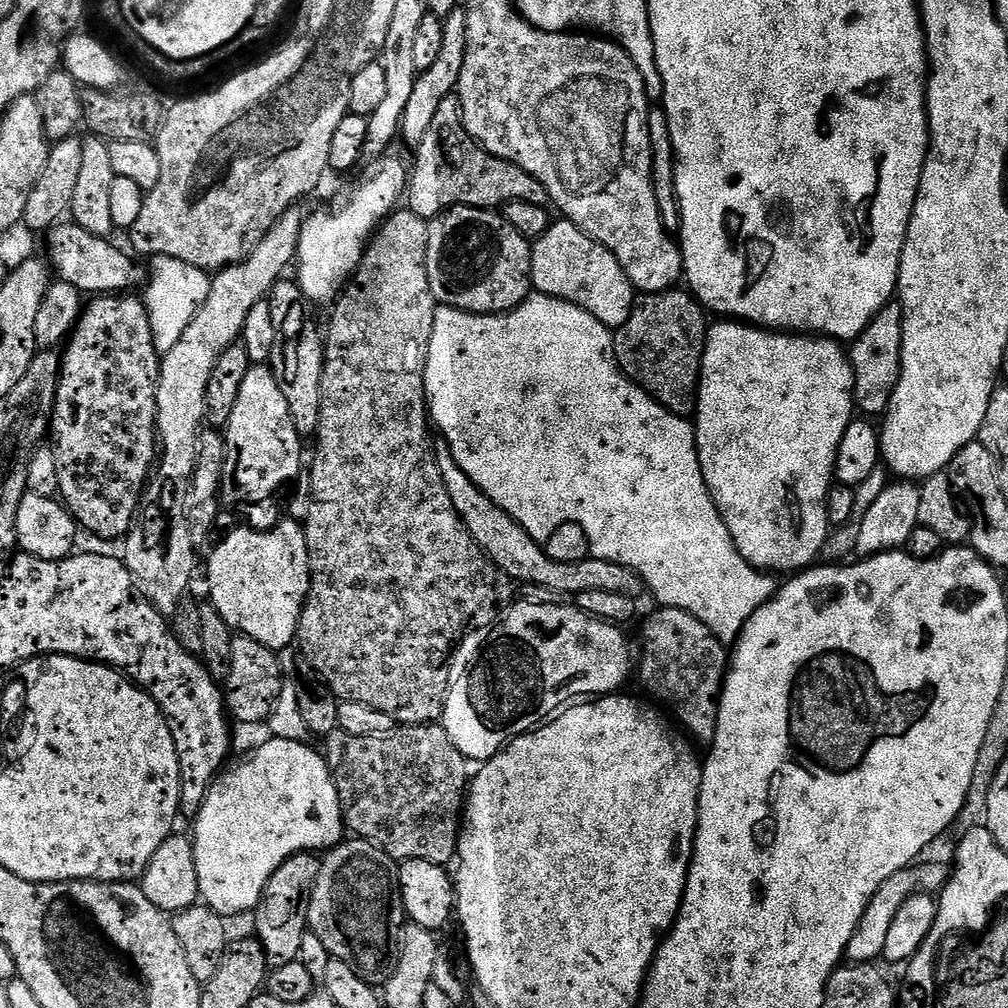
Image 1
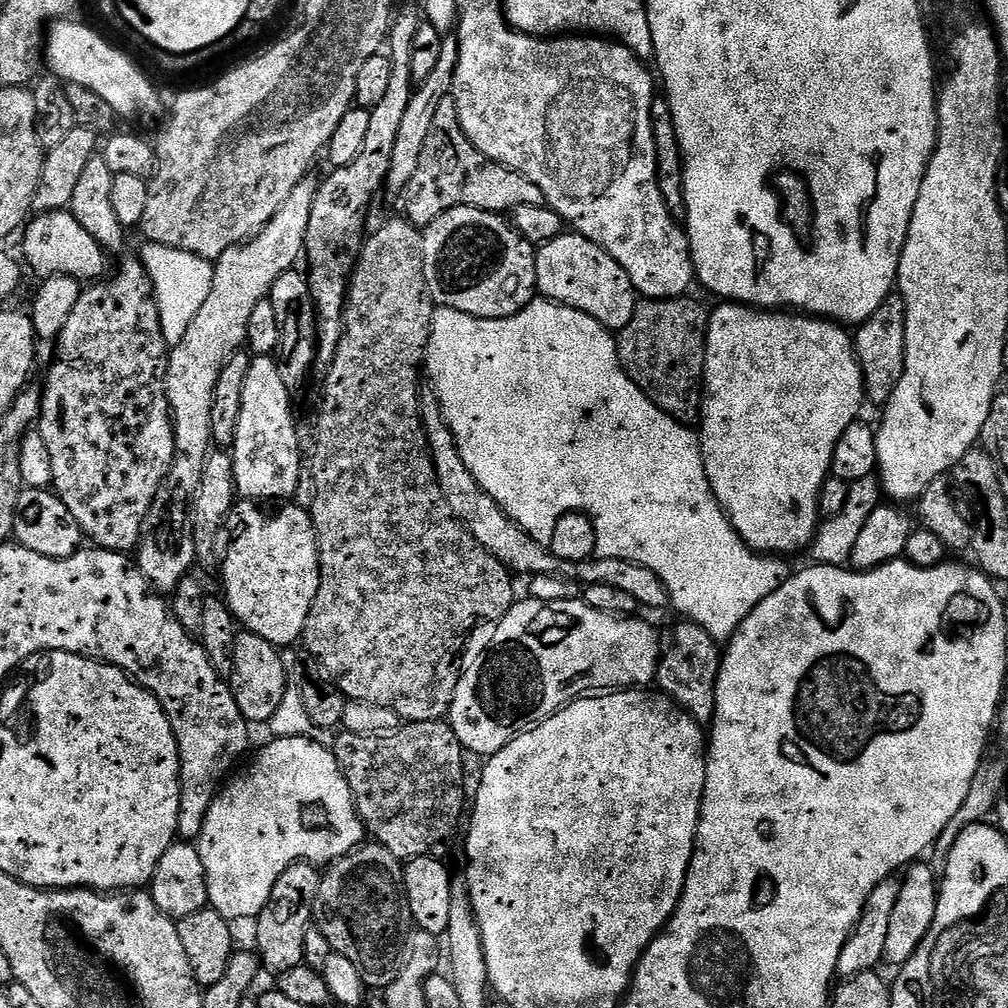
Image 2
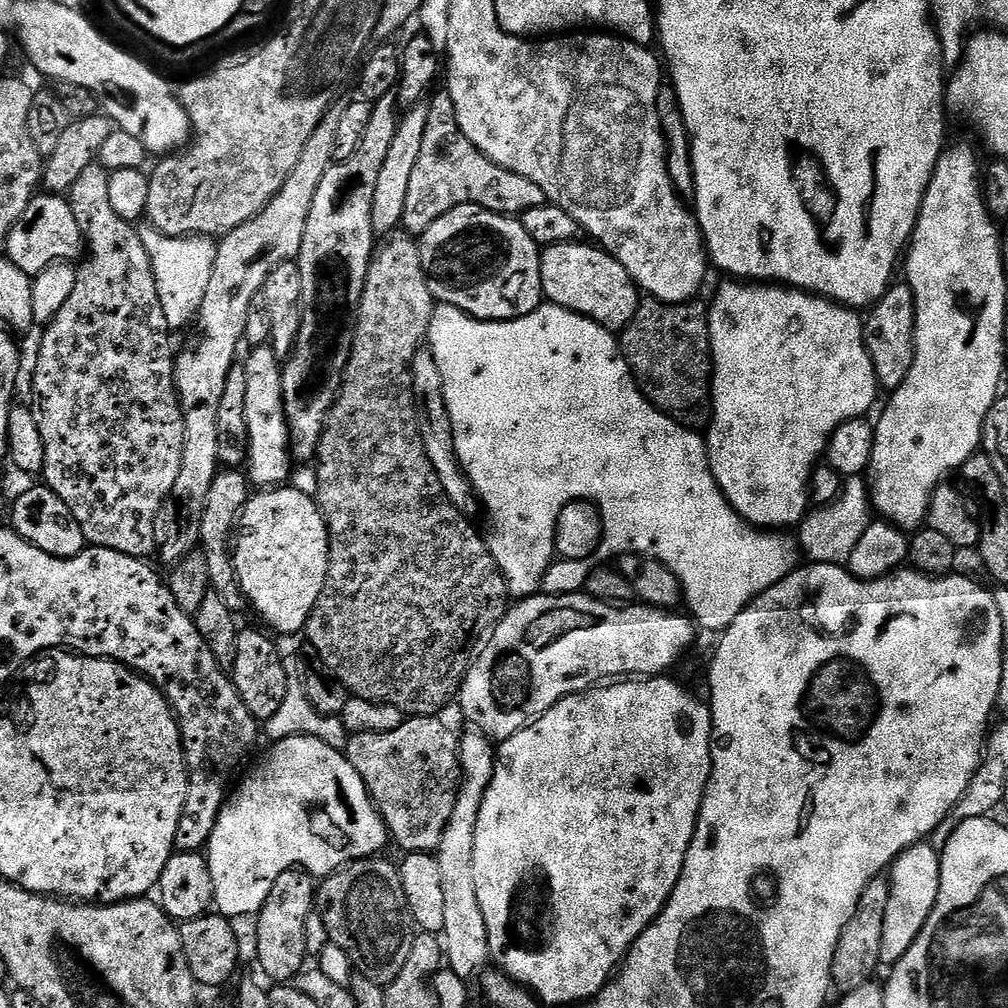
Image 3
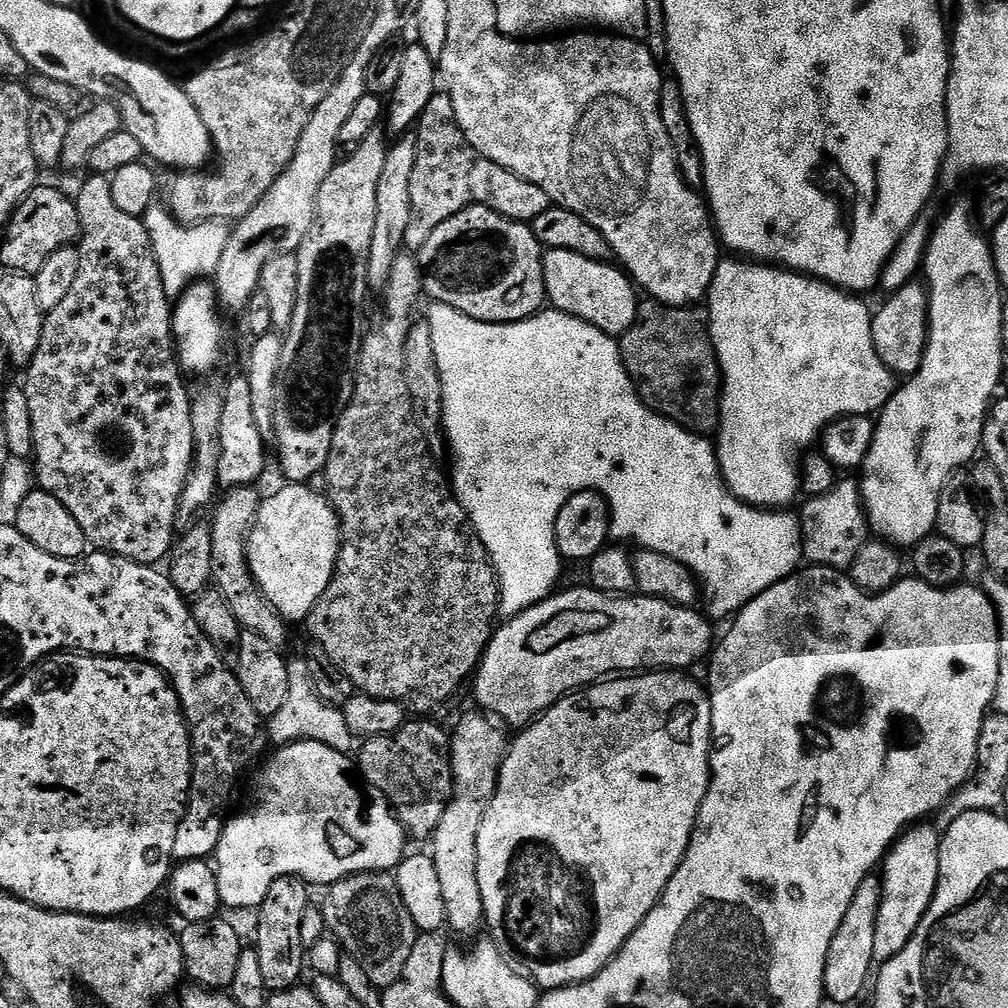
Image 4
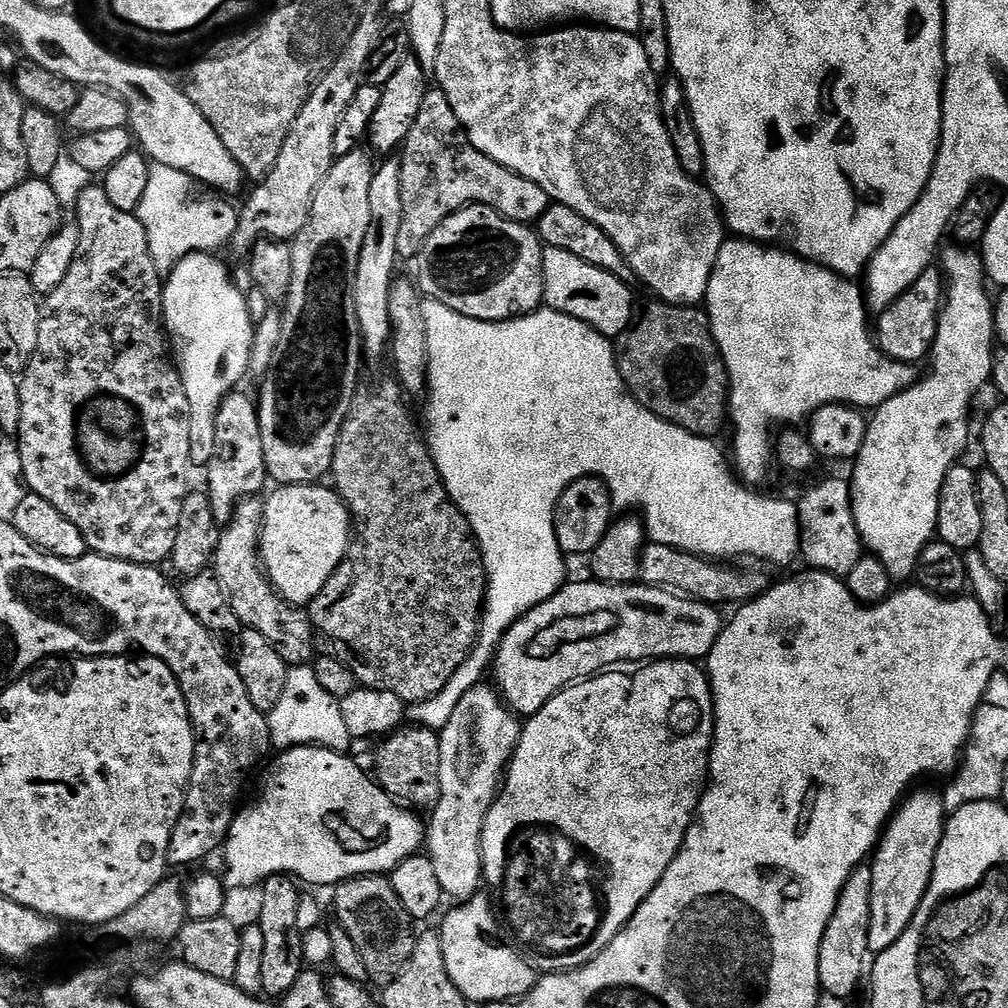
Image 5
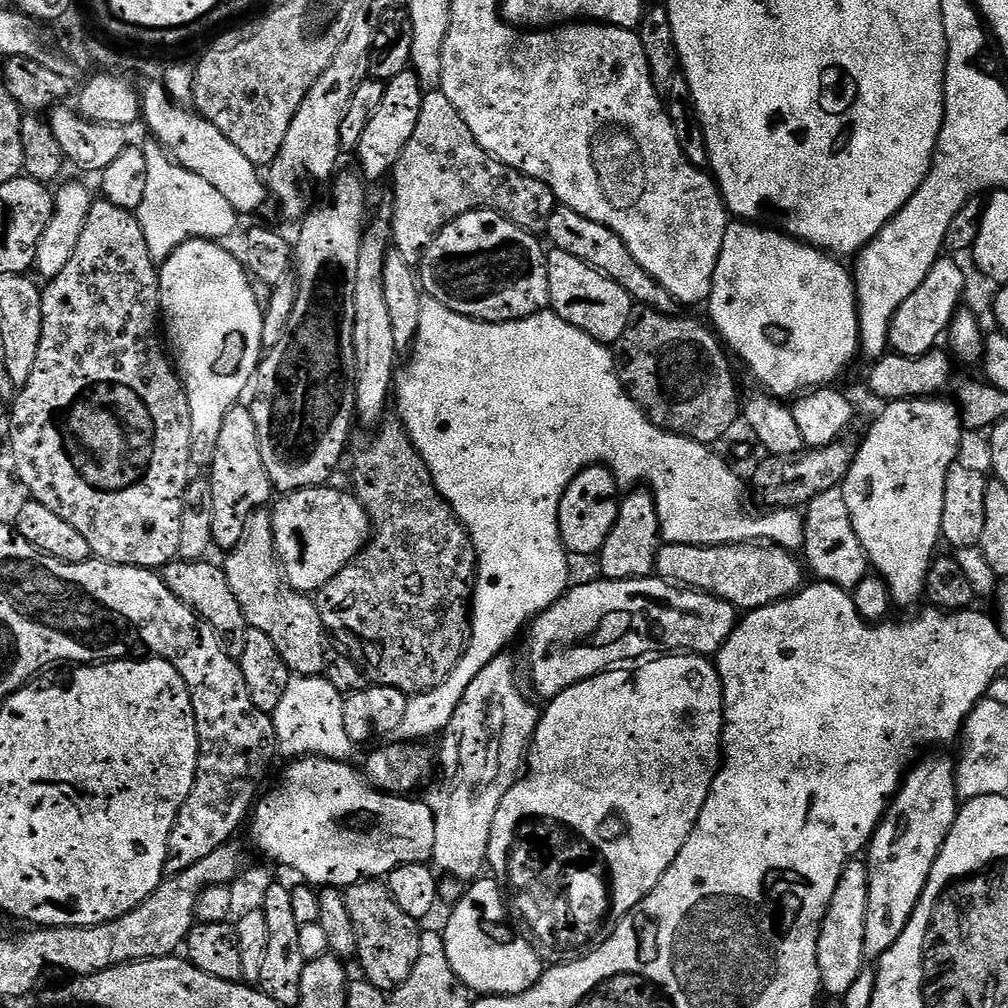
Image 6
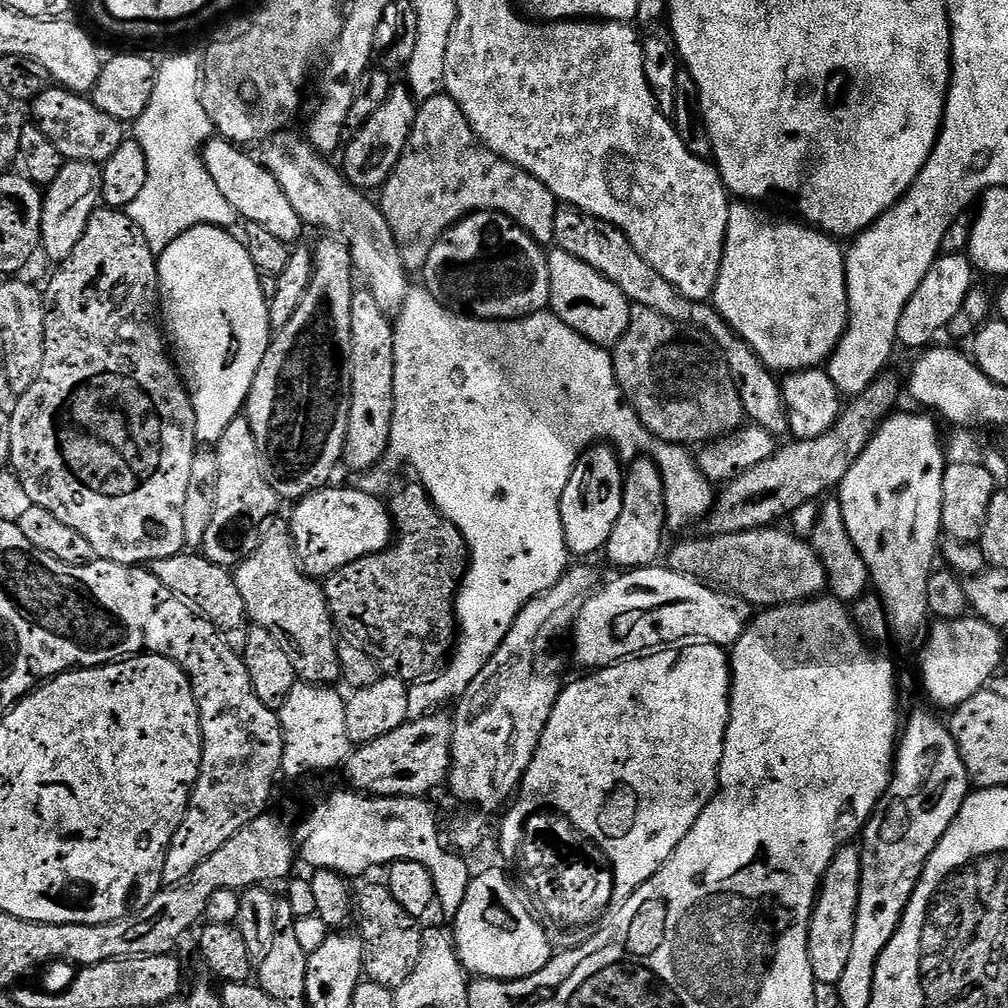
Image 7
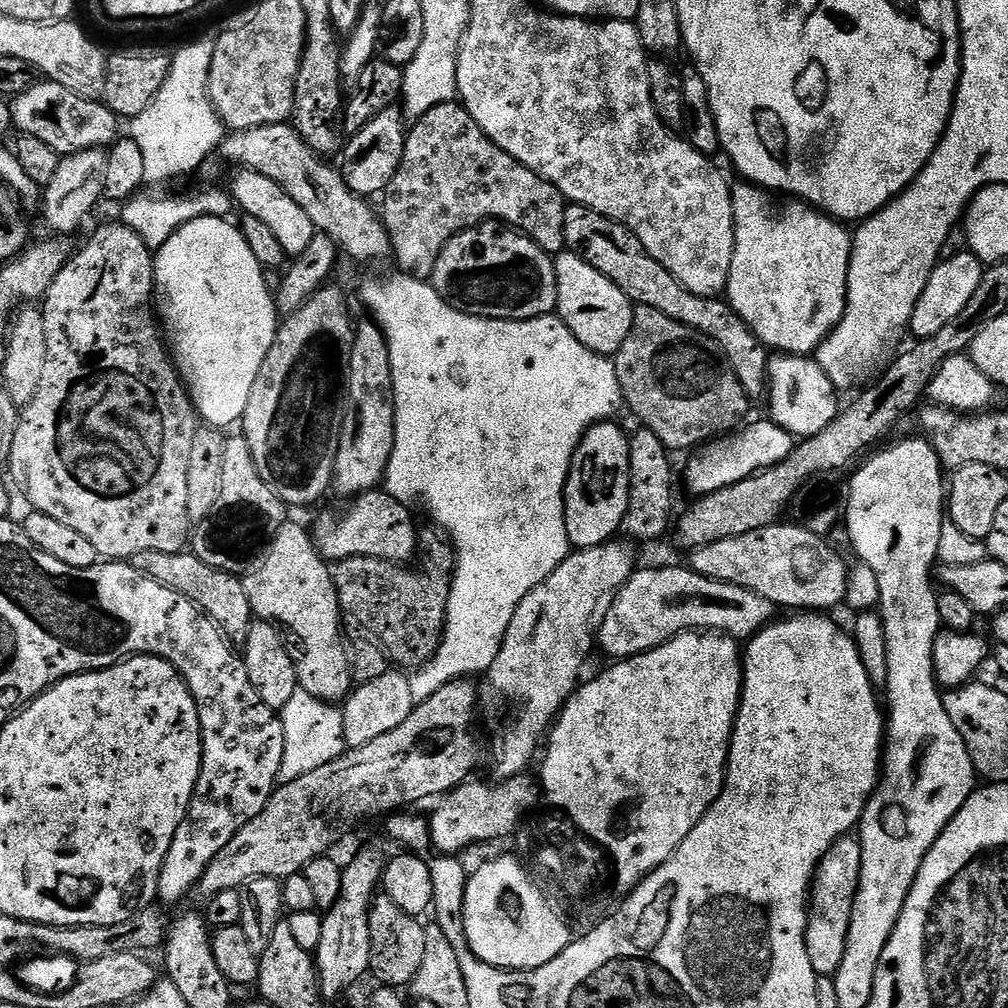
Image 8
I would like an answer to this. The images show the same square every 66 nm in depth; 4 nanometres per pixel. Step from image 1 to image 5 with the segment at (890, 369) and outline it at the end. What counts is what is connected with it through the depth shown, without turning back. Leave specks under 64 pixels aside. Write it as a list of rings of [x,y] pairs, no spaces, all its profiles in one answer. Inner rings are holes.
[[[939,267],[926,269],[914,282],[914,286],[907,288],[890,307],[883,309],[879,315],[880,325],[875,325],[874,339],[881,352],[892,360],[903,364],[915,365],[929,355],[932,344],[936,340],[936,331],[940,325],[940,309],[946,299],[946,280]]]

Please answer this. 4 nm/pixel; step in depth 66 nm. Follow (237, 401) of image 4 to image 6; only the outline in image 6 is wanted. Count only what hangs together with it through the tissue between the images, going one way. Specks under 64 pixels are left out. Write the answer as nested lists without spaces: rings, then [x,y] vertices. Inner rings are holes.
[[[237,406],[226,414],[222,434],[218,434],[218,450],[214,450],[210,471],[214,490],[212,543],[217,549],[231,550],[243,542],[254,513],[267,509],[267,504],[271,505],[274,497],[270,474],[266,474],[266,465],[262,462],[262,446],[258,442],[258,426],[254,426],[251,407]]]

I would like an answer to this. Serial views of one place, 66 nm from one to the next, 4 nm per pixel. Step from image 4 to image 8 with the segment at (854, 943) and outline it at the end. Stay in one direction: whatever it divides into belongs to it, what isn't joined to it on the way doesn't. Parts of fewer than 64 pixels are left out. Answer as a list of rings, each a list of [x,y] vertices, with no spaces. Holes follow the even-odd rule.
[[[855,835],[843,836],[820,860],[816,875],[812,877],[812,891],[808,906],[808,953],[810,966],[814,966],[817,976],[835,977],[842,966],[842,954],[846,954],[846,934],[850,934],[850,918],[854,910],[854,898],[858,894],[860,875],[862,874],[862,846]]]

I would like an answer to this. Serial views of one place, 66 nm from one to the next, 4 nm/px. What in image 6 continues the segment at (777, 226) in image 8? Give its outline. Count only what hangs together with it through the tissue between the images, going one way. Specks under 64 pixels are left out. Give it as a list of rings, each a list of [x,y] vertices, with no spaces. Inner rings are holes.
[[[756,222],[729,223],[726,238],[722,242],[722,254],[718,256],[718,266],[714,270],[712,293],[706,301],[706,309],[708,308],[709,314],[712,315],[710,324],[721,341],[744,359],[753,376],[761,383],[759,385],[777,398],[796,398],[817,388],[835,385],[836,379],[851,366],[852,359],[860,352],[860,310],[856,303],[856,282],[853,273],[849,269],[847,272],[840,264],[843,263],[837,257],[820,251],[813,244],[805,244],[804,241],[797,240],[795,236],[789,236],[775,227],[761,226]]]

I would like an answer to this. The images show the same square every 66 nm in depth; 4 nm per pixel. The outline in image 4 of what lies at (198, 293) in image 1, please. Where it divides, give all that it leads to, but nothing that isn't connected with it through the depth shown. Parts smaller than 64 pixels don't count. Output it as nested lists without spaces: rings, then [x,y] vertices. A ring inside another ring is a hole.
[[[157,202],[149,208],[142,218],[146,230],[150,234],[152,249],[158,262],[158,270],[162,274],[162,286],[170,298],[183,296],[191,284],[201,278],[213,275],[222,258],[222,250],[226,250],[229,225],[224,222],[205,222],[203,224],[181,224],[173,218],[163,203]]]

